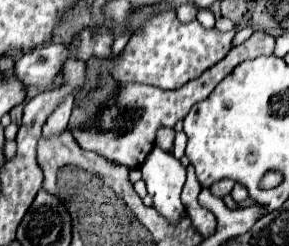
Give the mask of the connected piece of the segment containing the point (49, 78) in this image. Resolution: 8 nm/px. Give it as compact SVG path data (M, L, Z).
M48 43L38 45L16 59L16 73L26 85L48 87L54 83L54 77L62 73L70 53L70 43Z

